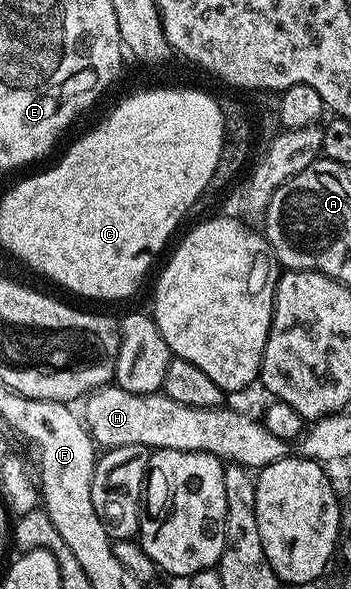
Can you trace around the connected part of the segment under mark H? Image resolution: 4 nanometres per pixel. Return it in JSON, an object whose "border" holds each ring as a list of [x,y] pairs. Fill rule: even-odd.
{"border":[[[116,384],[101,386],[85,399],[84,421],[90,437],[99,447],[140,444],[154,450],[191,450],[208,452],[223,463],[237,464],[257,472],[276,460],[287,457],[287,443],[280,436],[268,432],[257,417],[249,418],[238,410],[222,406],[189,406],[172,400],[164,392],[137,394],[124,392]]]}

